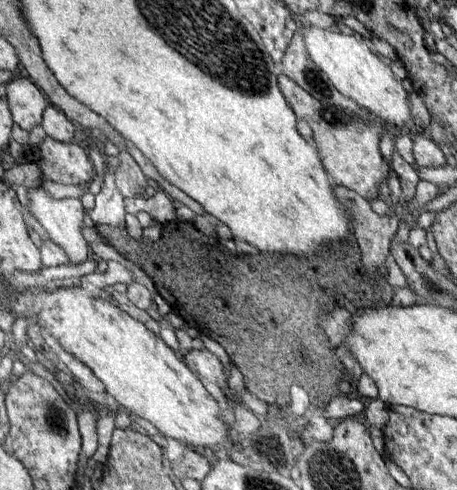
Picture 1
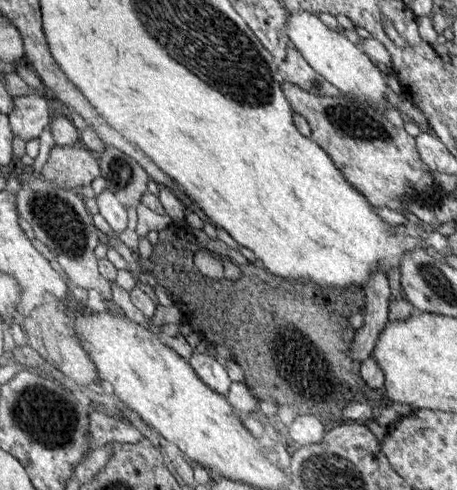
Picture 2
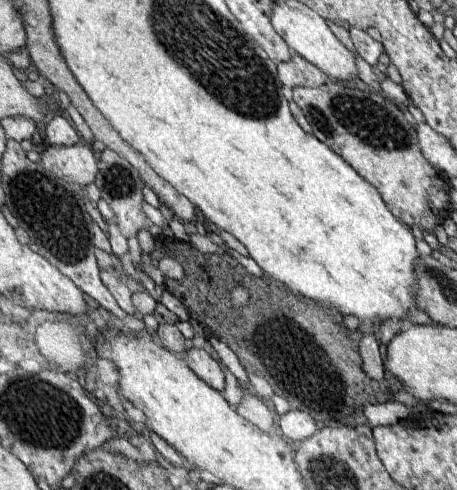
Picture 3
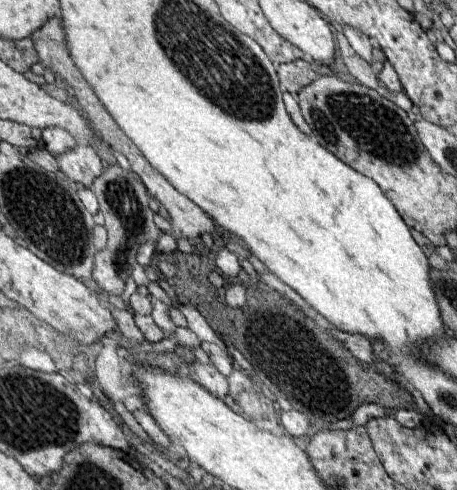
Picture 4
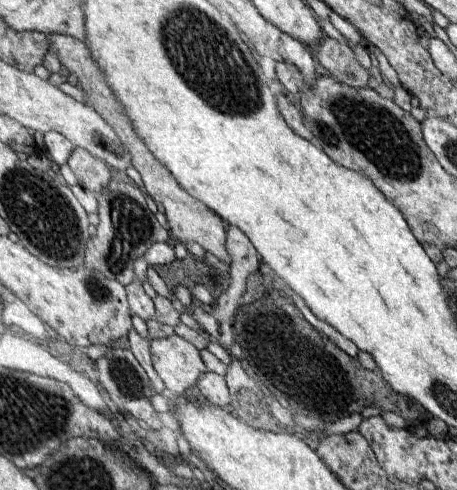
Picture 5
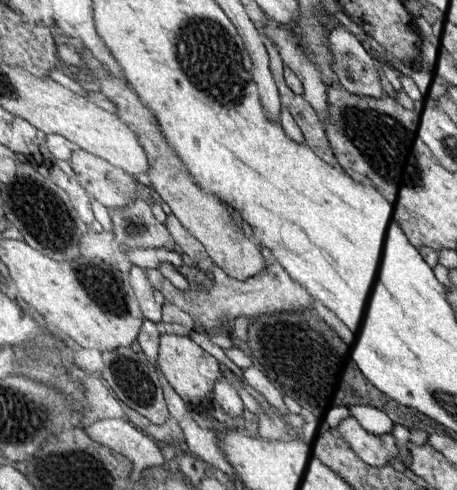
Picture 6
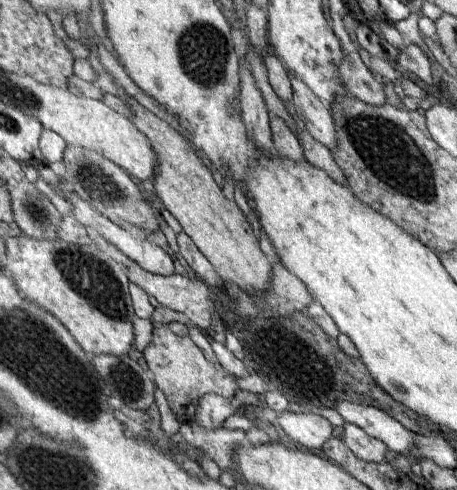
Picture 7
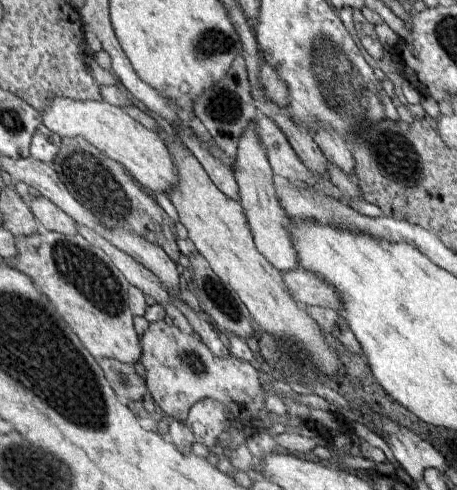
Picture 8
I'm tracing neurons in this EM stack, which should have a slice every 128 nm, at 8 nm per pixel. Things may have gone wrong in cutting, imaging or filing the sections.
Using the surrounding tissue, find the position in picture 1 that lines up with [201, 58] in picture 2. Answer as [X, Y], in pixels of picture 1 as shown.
[211, 60]

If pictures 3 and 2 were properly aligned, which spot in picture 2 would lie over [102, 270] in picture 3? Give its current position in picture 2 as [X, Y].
[104, 272]

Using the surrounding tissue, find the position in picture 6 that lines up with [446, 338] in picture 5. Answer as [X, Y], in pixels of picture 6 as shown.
[434, 334]

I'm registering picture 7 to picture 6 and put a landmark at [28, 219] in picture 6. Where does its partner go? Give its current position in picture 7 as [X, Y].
[23, 218]

